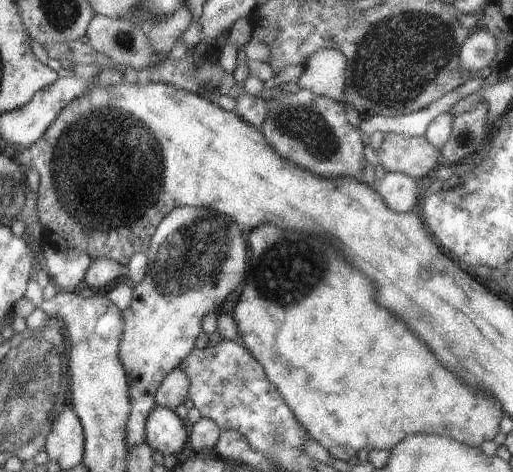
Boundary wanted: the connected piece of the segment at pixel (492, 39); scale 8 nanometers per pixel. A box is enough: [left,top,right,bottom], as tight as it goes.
[459,26,497,73]

